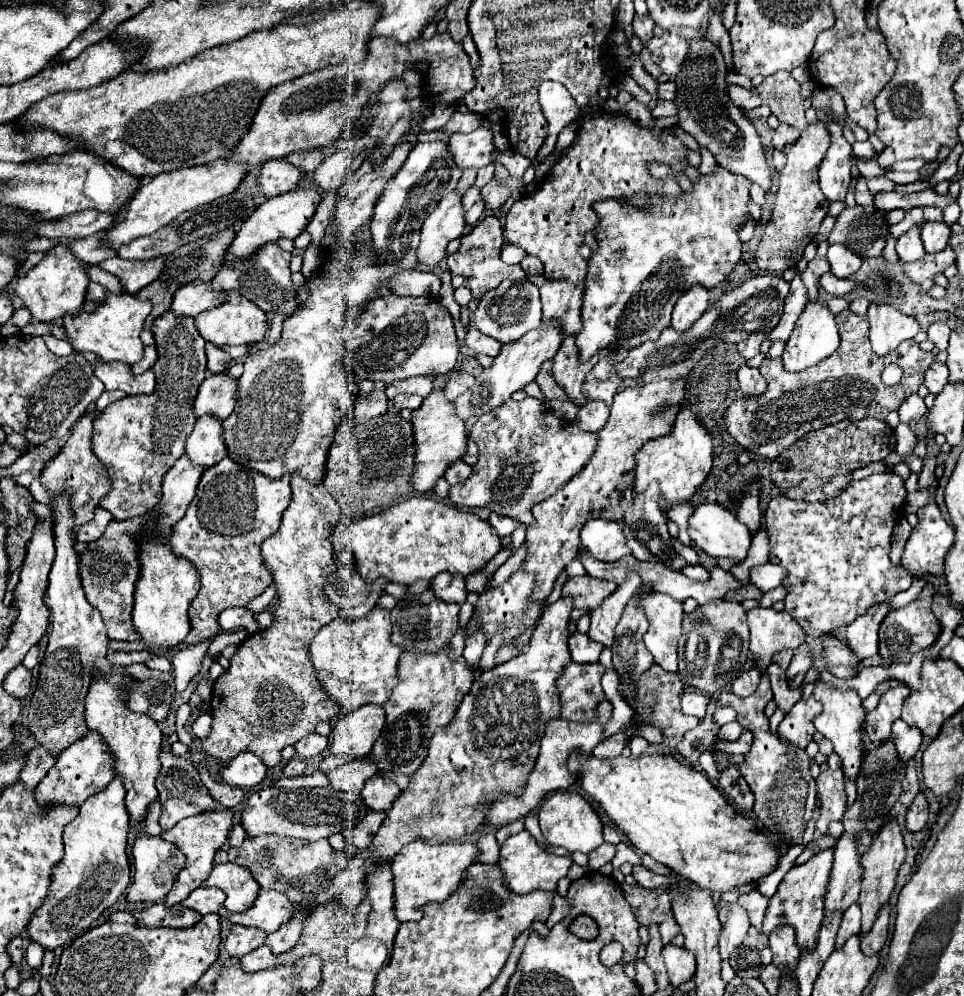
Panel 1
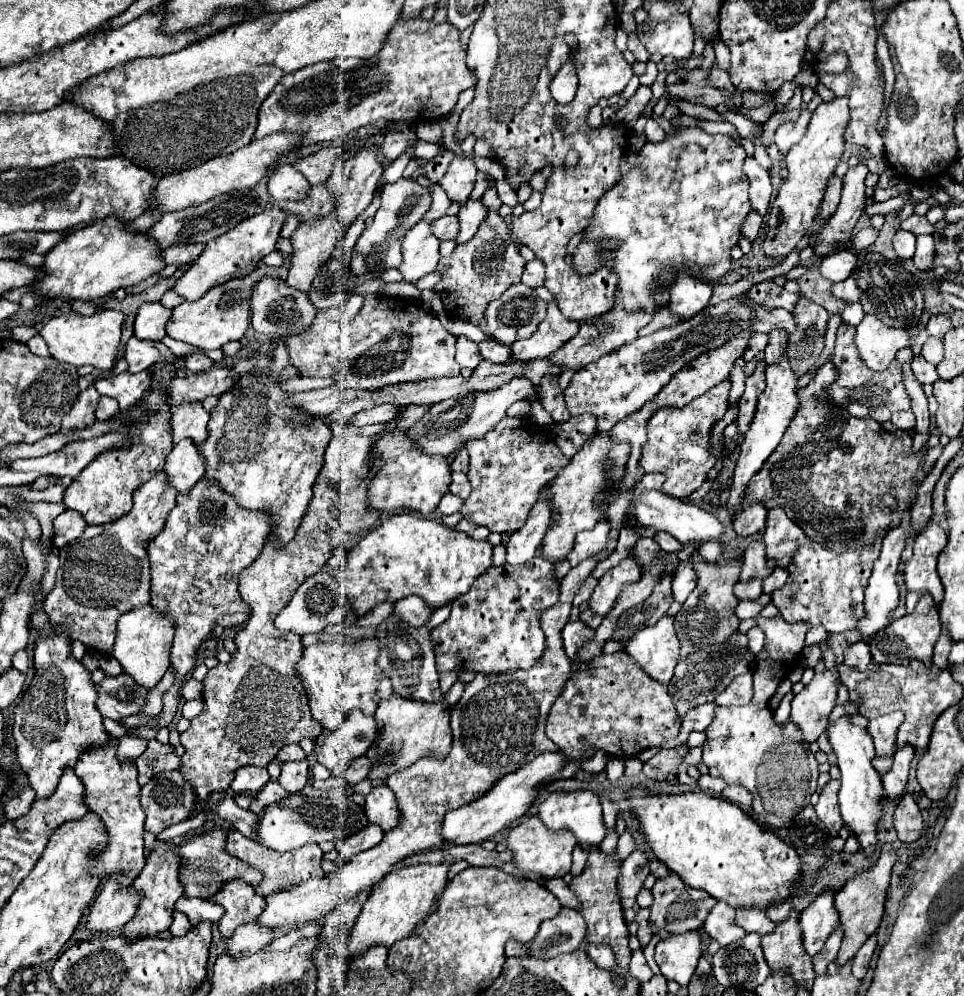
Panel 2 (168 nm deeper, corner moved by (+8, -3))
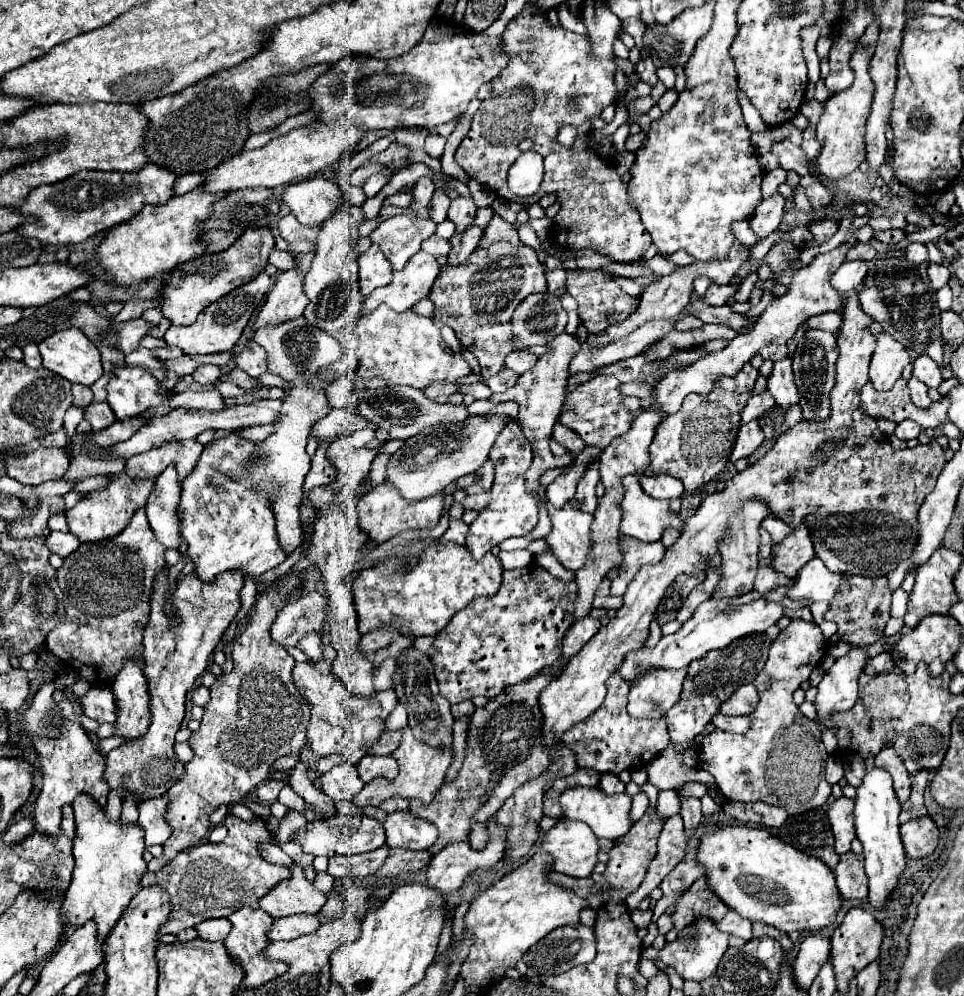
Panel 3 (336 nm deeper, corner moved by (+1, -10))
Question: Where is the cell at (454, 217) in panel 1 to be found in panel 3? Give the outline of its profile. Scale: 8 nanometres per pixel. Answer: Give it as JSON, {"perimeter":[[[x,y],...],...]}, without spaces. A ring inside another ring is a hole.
{"perimeter":[[[418,251],[402,271],[394,271],[394,279],[390,285],[376,289],[364,303],[364,311],[374,309],[384,303],[398,313],[410,309],[422,297],[426,297],[440,273],[440,263],[430,253]]]}

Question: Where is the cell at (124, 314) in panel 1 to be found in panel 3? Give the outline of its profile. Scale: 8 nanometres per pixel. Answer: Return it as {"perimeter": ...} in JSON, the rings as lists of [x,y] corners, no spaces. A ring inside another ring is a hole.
{"perimeter":[[[68,327],[68,329],[62,329],[50,337],[46,337],[40,345],[40,355],[42,355],[42,365],[54,373],[58,373],[60,377],[68,379],[70,383],[82,383],[82,385],[92,385],[96,383],[102,373],[104,373],[104,367],[102,367],[102,357],[96,349],[96,345],[86,337],[86,333],[78,327]]]}

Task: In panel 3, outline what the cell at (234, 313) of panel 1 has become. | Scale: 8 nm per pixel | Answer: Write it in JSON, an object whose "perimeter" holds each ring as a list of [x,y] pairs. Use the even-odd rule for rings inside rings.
{"perimeter":[[[262,271],[256,279],[252,279],[250,283],[230,291],[228,295],[220,297],[218,301],[214,301],[212,305],[208,305],[200,315],[198,319],[188,325],[188,327],[170,327],[164,335],[164,341],[168,345],[176,345],[180,347],[186,355],[198,355],[198,353],[226,353],[226,351],[232,351],[236,347],[236,343],[240,341],[242,337],[242,331],[244,327],[248,325],[252,313],[260,307],[264,295],[270,291],[272,287],[272,279],[266,271]]]}

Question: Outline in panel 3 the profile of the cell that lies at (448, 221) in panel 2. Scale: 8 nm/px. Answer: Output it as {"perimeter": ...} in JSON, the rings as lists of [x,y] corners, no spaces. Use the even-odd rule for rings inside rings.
{"perimeter":[[[438,235],[428,237],[428,239],[422,243],[422,249],[424,249],[426,253],[432,253],[432,255],[448,255],[450,247],[452,247],[450,241],[448,241],[448,239],[442,239],[442,237],[438,237]]]}

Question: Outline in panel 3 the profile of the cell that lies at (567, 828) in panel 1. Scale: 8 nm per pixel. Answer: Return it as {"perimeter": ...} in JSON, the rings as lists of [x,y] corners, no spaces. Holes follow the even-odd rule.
{"perimeter":[[[574,787],[574,789],[568,789],[560,795],[560,805],[562,805],[566,819],[584,821],[594,831],[596,837],[604,837],[604,839],[612,839],[612,841],[626,835],[632,825],[628,819],[630,803],[632,803],[632,799],[628,793],[606,795],[598,787],[594,787],[594,789],[592,787]]]}

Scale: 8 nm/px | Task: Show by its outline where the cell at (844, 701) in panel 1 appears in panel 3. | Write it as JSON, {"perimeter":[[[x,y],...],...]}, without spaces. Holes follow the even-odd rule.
{"perimeter":[[[880,767],[866,769],[866,775],[862,783],[856,787],[856,799],[854,799],[854,827],[856,837],[860,839],[864,847],[864,861],[866,861],[866,875],[870,883],[868,899],[874,907],[882,907],[890,895],[890,891],[896,887],[898,877],[904,869],[904,845],[900,839],[900,801],[896,799],[896,793],[892,789],[890,773]]]}

